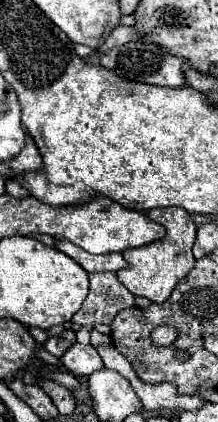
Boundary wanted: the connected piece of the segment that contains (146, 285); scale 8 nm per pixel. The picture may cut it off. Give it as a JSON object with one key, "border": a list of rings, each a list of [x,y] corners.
{"border":[[[164,207],[164,209],[154,209],[150,213],[146,213],[146,217],[150,217],[152,221],[160,223],[166,229],[166,235],[150,245],[144,247],[136,247],[136,249],[126,249],[122,253],[122,257],[128,261],[128,269],[118,271],[118,281],[126,285],[126,289],[132,295],[140,295],[146,297],[154,303],[164,303],[172,289],[192,271],[194,267],[194,257],[192,257],[192,245],[196,241],[196,225],[190,217],[188,211],[180,209],[180,207]]]}

